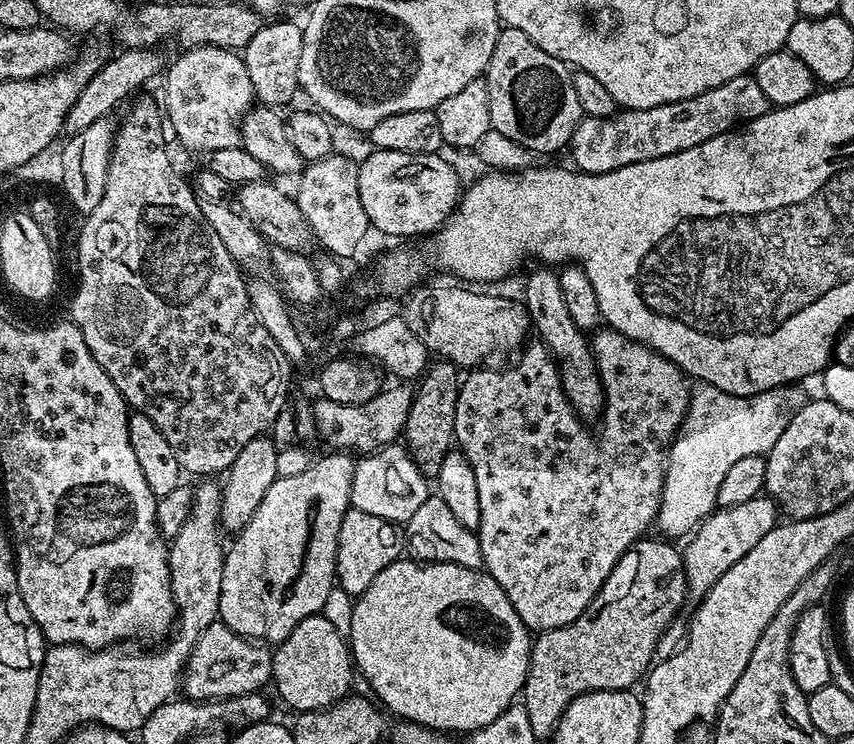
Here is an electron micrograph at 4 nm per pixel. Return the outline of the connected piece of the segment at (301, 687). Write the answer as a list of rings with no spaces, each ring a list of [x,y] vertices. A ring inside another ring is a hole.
[[[321,614],[302,618],[302,622],[290,630],[290,638],[275,645],[272,652],[271,683],[276,684],[277,694],[293,708],[293,713],[316,712],[336,704],[353,691],[353,679],[350,645]]]

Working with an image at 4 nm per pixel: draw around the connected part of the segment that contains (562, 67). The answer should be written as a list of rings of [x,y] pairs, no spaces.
[[[501,27],[486,73],[491,128],[537,154],[556,152],[563,144],[565,147],[582,119],[572,78],[569,65],[534,46],[522,30]]]

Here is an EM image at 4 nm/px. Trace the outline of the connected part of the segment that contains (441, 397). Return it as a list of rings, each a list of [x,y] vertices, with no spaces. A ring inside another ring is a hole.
[[[443,358],[433,359],[419,377],[420,385],[415,385],[410,414],[404,423],[403,443],[420,473],[429,478],[435,478],[438,470],[442,470],[442,458],[446,458],[446,454],[454,448],[454,414],[462,383],[461,377],[456,375],[456,365]]]

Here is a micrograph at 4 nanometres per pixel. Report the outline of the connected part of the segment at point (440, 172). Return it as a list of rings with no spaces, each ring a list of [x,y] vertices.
[[[406,150],[369,151],[365,160],[359,161],[358,195],[366,218],[373,229],[376,228],[384,236],[422,236],[431,234],[448,220],[448,216],[456,209],[456,203],[462,195],[460,176],[452,169],[448,160],[443,160],[440,152],[407,152]]]

